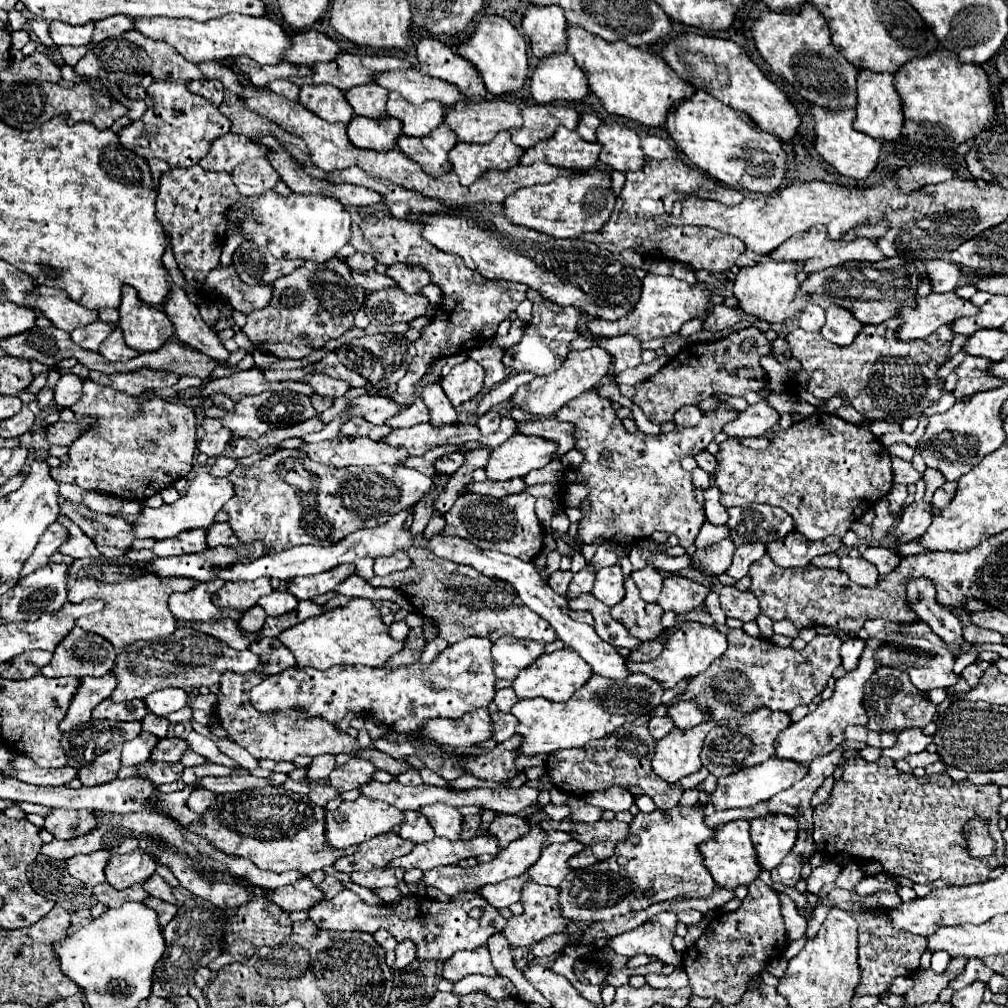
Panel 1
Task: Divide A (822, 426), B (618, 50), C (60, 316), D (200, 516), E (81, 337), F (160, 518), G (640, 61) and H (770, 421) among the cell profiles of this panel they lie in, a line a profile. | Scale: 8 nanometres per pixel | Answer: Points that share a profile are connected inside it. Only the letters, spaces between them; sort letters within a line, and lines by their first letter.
A
B G
C
D F
E
H

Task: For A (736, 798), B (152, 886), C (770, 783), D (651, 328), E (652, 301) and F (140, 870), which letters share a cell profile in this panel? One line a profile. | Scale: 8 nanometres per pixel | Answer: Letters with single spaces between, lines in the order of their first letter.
A C
B
D E
F

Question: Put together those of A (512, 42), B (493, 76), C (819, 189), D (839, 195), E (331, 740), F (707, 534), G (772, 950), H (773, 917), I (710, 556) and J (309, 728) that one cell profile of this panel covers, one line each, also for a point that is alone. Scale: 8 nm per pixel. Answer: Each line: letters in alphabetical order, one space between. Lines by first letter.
A B
C D
E J
F
G H
I

